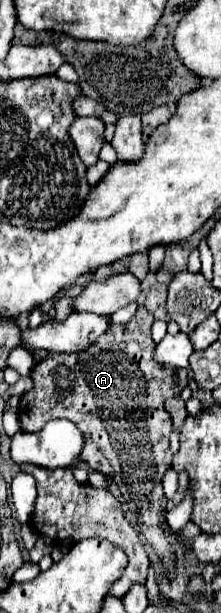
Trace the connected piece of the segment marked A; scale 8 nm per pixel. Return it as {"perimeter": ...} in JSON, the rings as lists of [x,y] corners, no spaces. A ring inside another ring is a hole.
{"perimeter":[[[139,306],[137,314],[137,342],[129,340],[129,336],[123,336],[123,344],[117,346],[97,346],[97,352],[93,354],[77,354],[75,364],[67,366],[61,362],[61,354],[49,352],[47,358],[37,362],[31,370],[33,388],[21,396],[19,402],[19,424],[25,432],[37,432],[43,428],[43,424],[49,418],[69,418],[73,420],[83,432],[85,432],[85,450],[81,454],[81,460],[91,466],[97,472],[107,474],[121,490],[123,500],[127,502],[129,510],[137,516],[137,528],[141,536],[153,546],[157,552],[163,572],[175,574],[177,562],[175,562],[175,548],[177,548],[177,532],[173,532],[165,524],[165,510],[167,510],[167,498],[163,494],[163,476],[171,468],[171,450],[169,450],[169,436],[171,436],[171,414],[165,410],[167,398],[177,398],[181,390],[187,386],[187,370],[173,370],[167,366],[157,366],[153,362],[153,338],[151,338],[151,326],[155,322],[153,314]]]}

